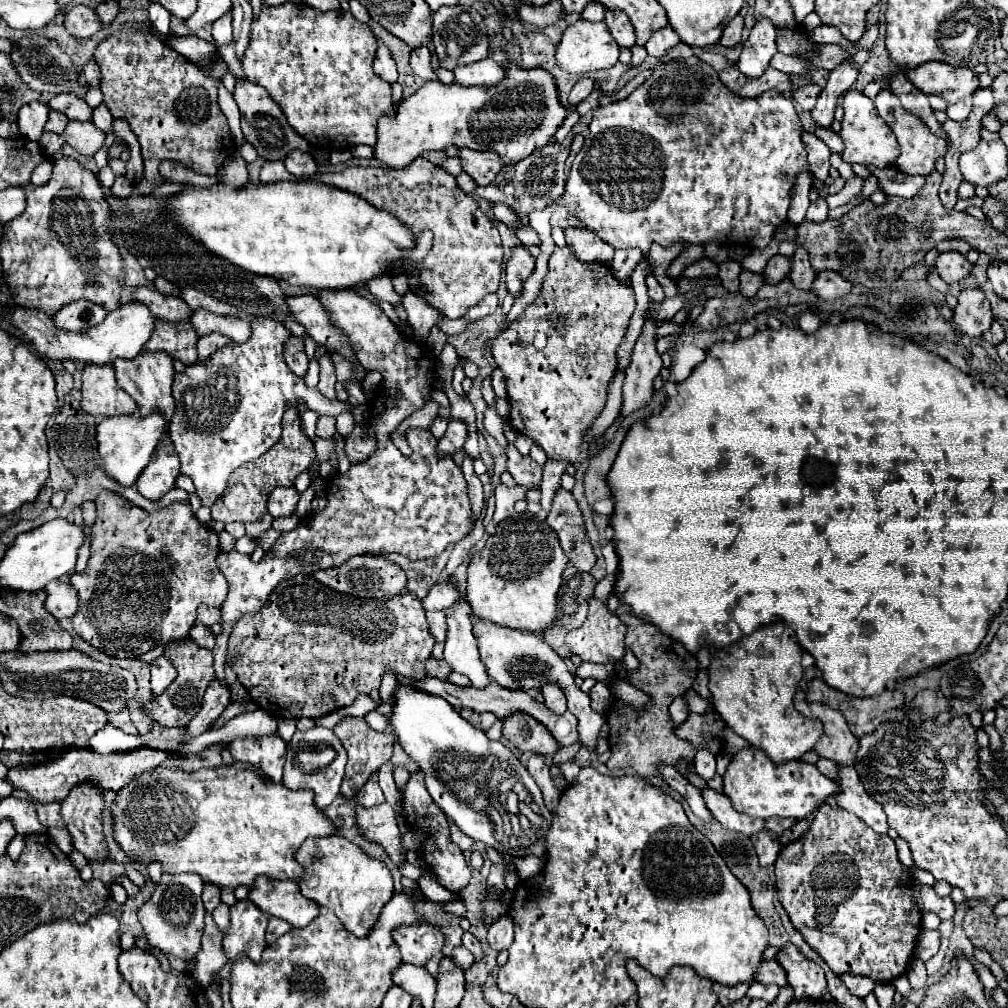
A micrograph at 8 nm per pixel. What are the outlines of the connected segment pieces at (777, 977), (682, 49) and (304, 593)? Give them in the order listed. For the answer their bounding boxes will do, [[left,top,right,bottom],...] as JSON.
[[753,960,787,986],[661,42,693,62],[229,574,435,720]]

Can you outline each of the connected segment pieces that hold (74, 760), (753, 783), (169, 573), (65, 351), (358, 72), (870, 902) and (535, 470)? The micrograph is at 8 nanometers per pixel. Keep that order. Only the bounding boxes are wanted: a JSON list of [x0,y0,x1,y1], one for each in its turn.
[[9,746,171,802],[723,748,837,820],[71,492,227,658],[9,304,157,364],[243,2,397,152],[775,806,921,982],[505,444,543,486]]

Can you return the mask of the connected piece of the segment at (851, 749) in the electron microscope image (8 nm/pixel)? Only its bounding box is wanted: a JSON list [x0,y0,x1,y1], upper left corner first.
[793,690,857,766]

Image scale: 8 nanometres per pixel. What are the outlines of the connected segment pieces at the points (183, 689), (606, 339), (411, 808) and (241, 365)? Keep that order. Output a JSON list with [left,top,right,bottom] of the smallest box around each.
[[141,640,215,726],[493,248,635,462],[399,770,471,892],[169,318,371,506]]

